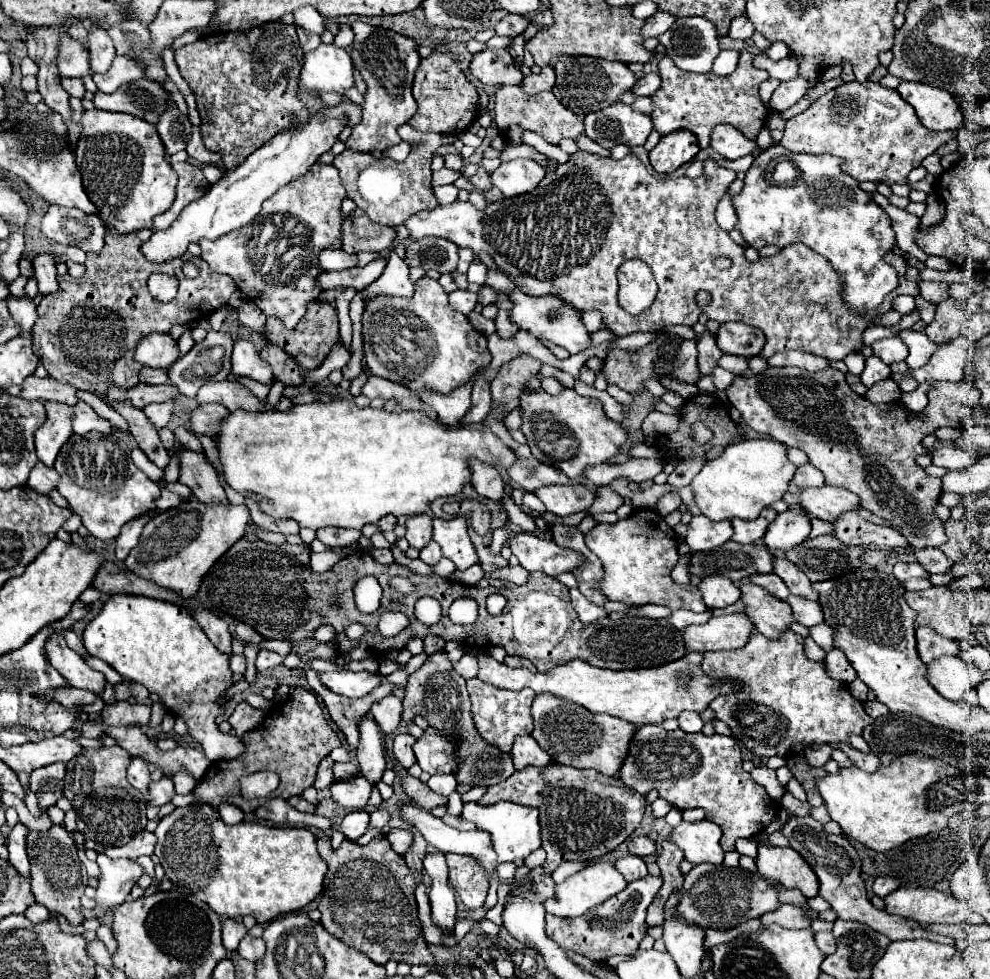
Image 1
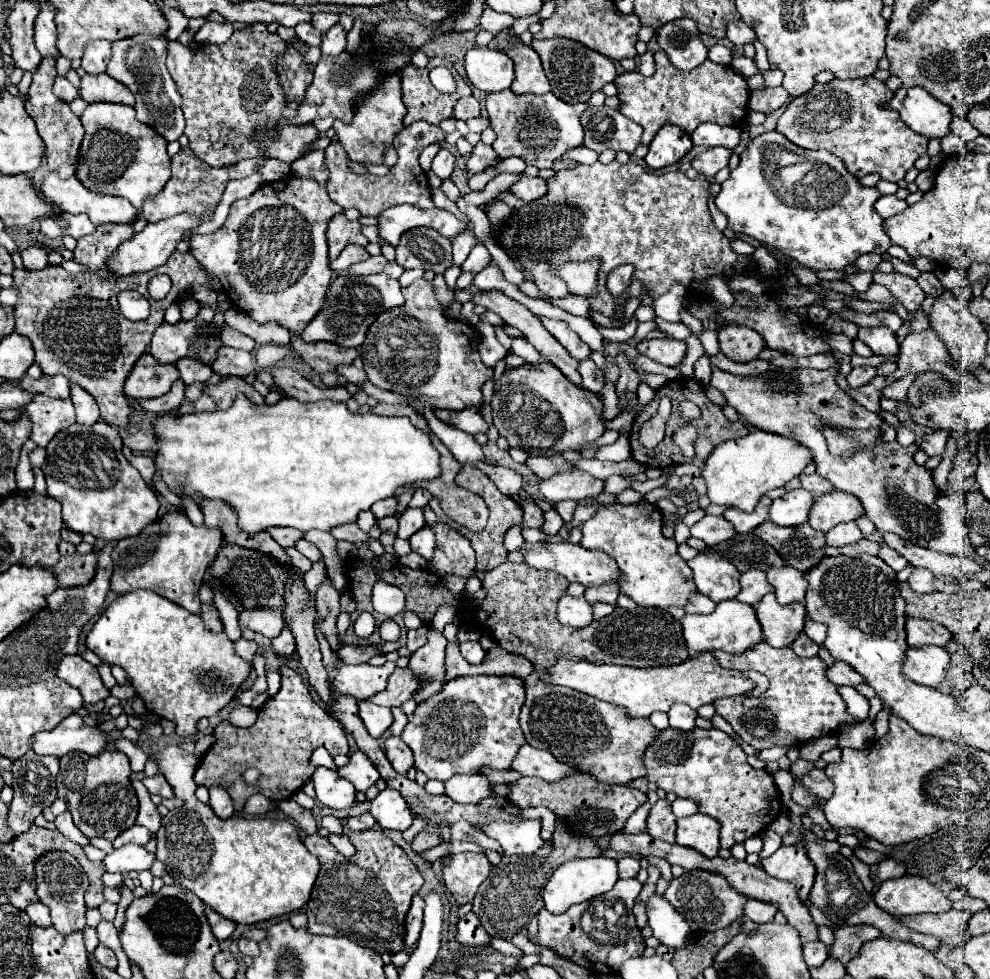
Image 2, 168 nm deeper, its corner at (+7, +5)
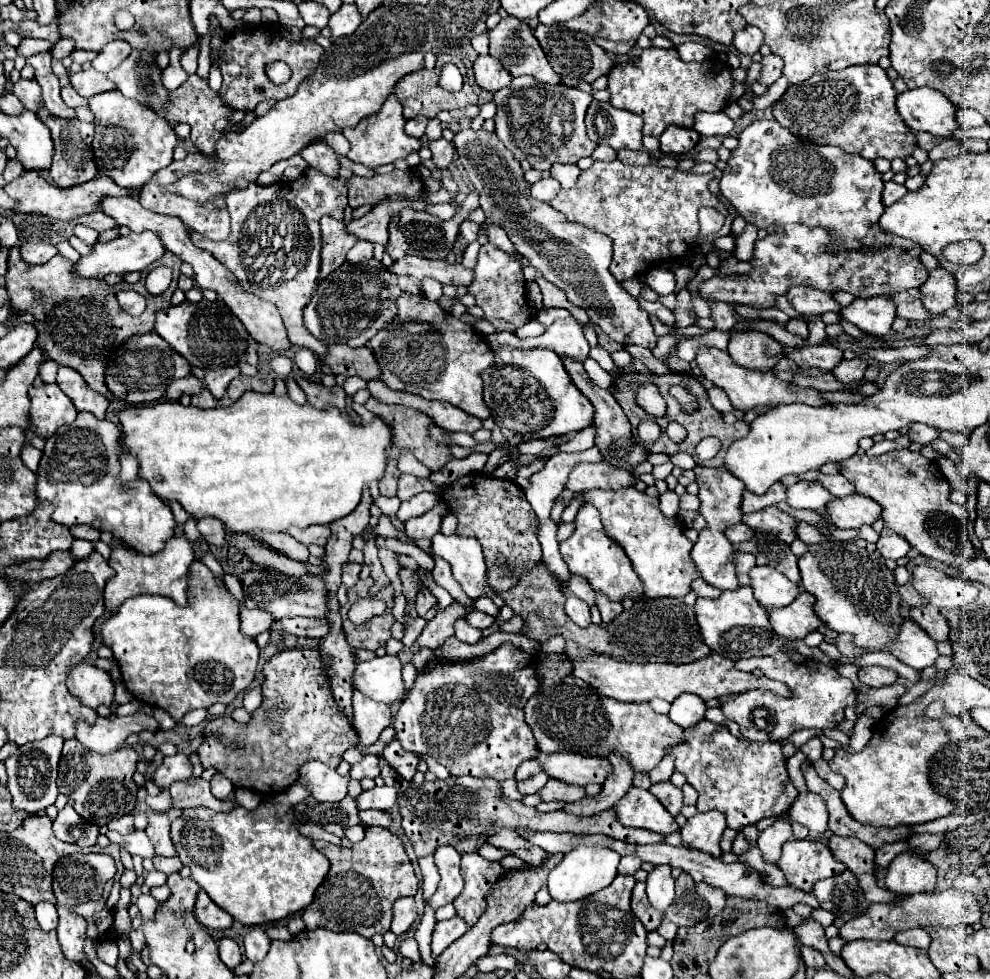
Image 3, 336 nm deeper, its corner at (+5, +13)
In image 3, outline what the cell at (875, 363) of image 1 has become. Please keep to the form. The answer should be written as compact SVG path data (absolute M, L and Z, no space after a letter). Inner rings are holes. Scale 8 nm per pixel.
M853 358L853 360L841 360L841 364L837 364L833 368L833 376L841 382L841 384L857 384L863 378L863 372L867 368L867 362L863 358Z

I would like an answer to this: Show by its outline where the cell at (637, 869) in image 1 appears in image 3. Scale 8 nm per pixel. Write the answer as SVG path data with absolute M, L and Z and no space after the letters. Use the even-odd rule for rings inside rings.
M623 856L621 862L619 862L619 874L635 874L639 868L641 868L641 858L637 856Z

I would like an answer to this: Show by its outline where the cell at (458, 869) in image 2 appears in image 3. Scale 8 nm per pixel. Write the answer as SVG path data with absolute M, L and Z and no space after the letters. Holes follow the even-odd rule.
M463 854L461 876L465 880L465 888L453 902L457 916L461 916L469 926L475 926L485 912L485 896L489 896L493 880L497 880L497 876L505 876L505 872L507 870L499 862L485 860L479 854Z

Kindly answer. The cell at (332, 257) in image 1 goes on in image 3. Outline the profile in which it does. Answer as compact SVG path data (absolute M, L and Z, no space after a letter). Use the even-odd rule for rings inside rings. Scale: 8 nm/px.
M359 240L359 242L347 252L347 260L349 260L351 264L373 260L373 244L371 244L371 242L365 242L365 240Z

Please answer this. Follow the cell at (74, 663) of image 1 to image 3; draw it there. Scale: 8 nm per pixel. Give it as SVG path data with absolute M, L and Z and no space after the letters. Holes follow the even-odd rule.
M79 664L71 670L67 688L81 704L89 708L99 708L99 706L111 706L113 702L113 680L107 672L91 666L91 664Z

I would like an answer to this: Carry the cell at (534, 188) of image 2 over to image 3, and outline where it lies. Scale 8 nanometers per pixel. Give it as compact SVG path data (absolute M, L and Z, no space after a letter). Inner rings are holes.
M547 178L547 180L539 180L537 184L531 186L531 196L541 200L541 202L551 202L557 192L559 192L559 182L555 178Z

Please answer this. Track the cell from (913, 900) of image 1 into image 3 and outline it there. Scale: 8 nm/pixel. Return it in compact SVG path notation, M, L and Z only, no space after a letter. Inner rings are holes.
M903 852L897 854L885 876L885 886L897 894L917 894L917 892L933 892L937 882L937 870L925 858Z

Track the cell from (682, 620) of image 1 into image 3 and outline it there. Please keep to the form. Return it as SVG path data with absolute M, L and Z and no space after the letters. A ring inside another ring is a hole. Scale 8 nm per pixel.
M697 578L697 580L691 584L691 588L693 588L699 596L703 596L703 598L717 598L717 596L721 594L719 588L713 588L711 584L707 584L707 582L701 580L701 578Z

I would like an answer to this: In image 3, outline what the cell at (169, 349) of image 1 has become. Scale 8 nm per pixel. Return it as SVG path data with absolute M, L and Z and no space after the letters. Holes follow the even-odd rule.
M185 300L179 306L169 306L157 312L155 332L163 340L167 340L175 352L187 358L191 366L199 366L205 370L237 364L247 352L247 338L249 338L241 320L237 320L237 316L229 312L223 300L215 300L215 302L201 300L197 304L191 304Z

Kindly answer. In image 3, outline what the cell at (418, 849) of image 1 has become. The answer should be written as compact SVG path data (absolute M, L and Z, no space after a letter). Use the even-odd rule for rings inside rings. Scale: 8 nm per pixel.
M489 844L480 846L477 852L484 858L491 861L500 861L503 857L512 855L512 853L507 850L496 848Z

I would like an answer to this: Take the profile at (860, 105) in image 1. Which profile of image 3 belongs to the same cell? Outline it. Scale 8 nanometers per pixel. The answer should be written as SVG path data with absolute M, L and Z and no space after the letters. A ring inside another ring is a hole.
M877 64L849 66L845 70L815 74L801 84L789 86L785 96L773 104L773 118L801 140L839 146L865 160L893 160L909 156L917 146L913 132L897 114L895 98L897 92L883 68Z

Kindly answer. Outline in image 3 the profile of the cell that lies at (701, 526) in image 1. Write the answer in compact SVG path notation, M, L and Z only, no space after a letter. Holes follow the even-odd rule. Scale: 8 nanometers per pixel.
M735 524L735 526L729 526L727 530L725 530L725 536L727 536L727 540L731 542L731 544L741 544L741 542L745 542L745 540L751 540L753 538L753 530L747 526L747 524Z

